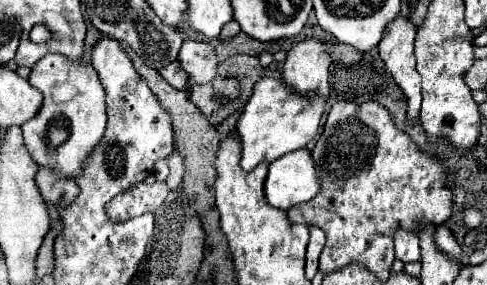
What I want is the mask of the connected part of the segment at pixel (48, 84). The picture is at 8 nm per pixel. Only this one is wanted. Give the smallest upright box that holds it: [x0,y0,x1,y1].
[21,54,107,178]

